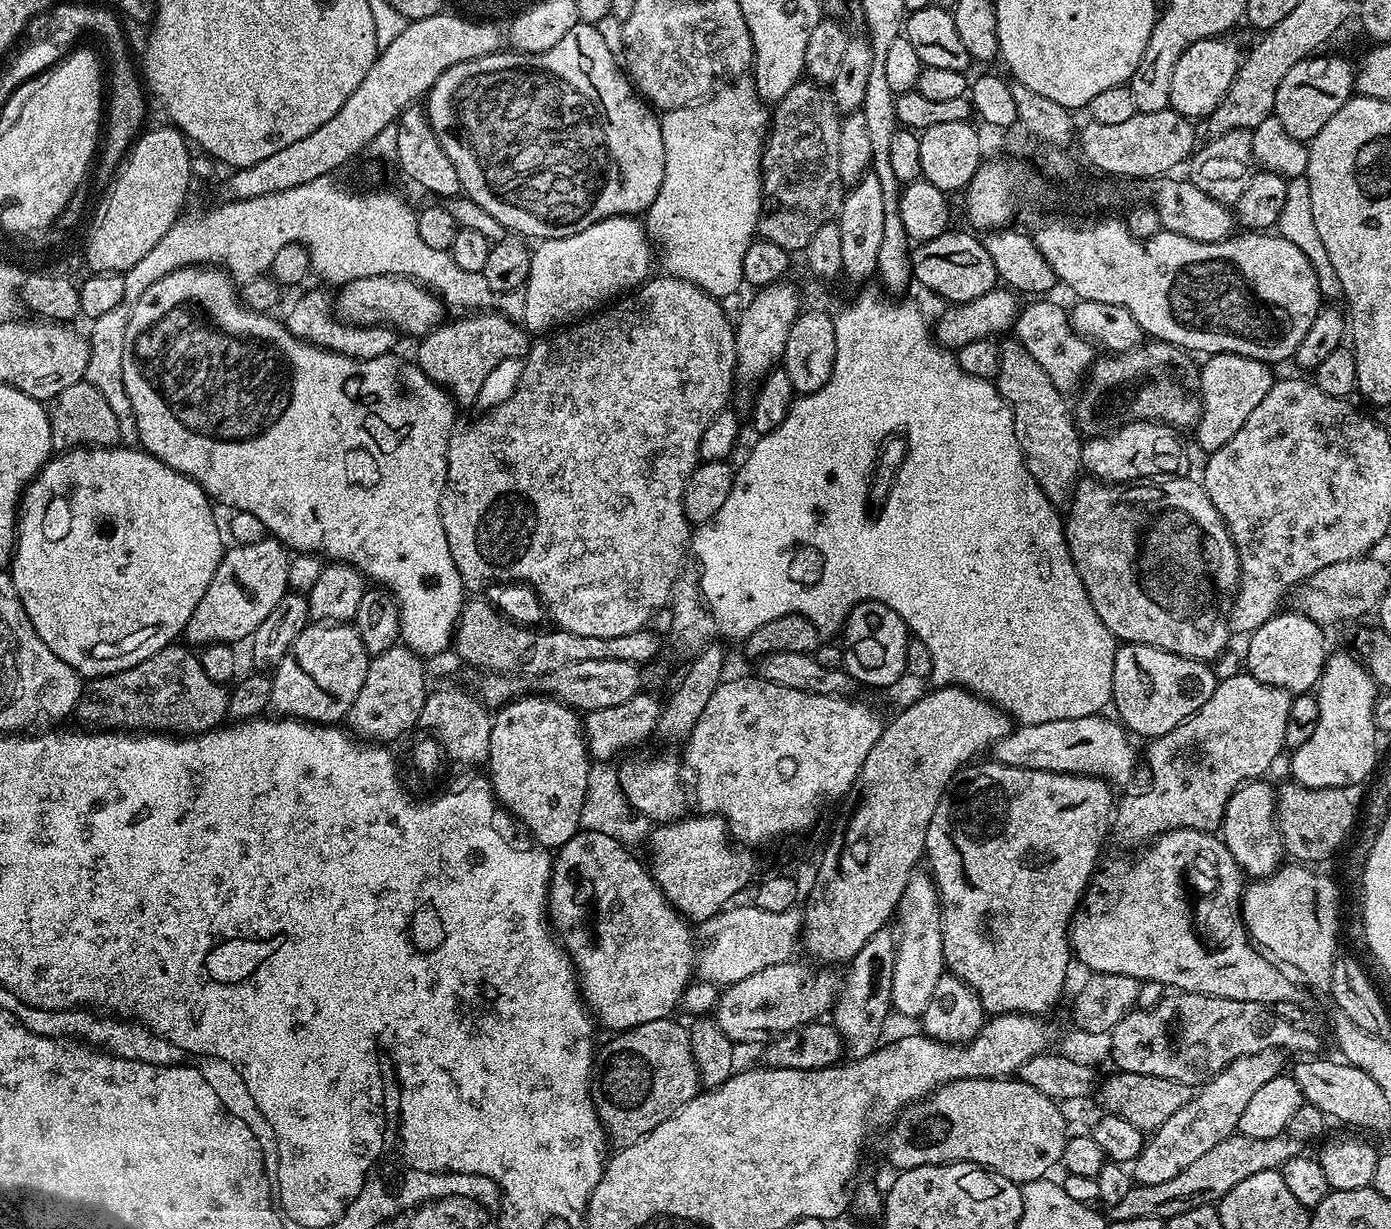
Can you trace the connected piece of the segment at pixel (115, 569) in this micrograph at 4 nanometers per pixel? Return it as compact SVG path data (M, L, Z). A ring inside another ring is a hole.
M81 446L53 455L40 469L40 473L32 479L32 483L25 488L18 509L16 546L10 561L12 585L38 638L42 638L42 642L46 642L46 646L50 646L50 650L54 650L54 654L58 654L58 658L62 658L62 662L66 662L66 666L70 666L82 678L109 676L122 670L130 670L130 666L146 662L146 658L158 654L158 650L173 643L183 633L186 622L194 614L198 602L202 602L202 594L206 594L226 551L225 537L222 535L221 525L220 528L216 525L216 516L212 513L214 504L208 499L208 495L190 477L166 466L149 452L136 446L124 447Z

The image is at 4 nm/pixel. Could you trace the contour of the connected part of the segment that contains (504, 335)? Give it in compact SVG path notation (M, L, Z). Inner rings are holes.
M495 310L461 316L464 316L461 320L449 319L428 332L417 343L420 345L416 348L414 362L435 384L445 388L453 401L464 409L483 394L495 368L502 367L507 360L519 361L527 357L530 336L517 321L501 316Z

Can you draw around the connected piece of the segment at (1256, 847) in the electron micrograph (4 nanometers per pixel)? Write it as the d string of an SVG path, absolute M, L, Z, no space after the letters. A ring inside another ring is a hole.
M1264 778L1250 780L1230 796L1219 827L1224 845L1230 850L1234 862L1238 862L1241 872L1252 878L1275 872L1286 856L1280 831L1276 829L1276 792L1266 781Z

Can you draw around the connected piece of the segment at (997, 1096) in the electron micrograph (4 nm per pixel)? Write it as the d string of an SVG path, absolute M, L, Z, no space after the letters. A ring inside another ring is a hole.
M970 1078L969 1080L955 1080L949 1084L943 1084L938 1090L934 1090L929 1096L925 1096L923 1100L918 1100L914 1104L909 1104L907 1108L901 1111L891 1125L892 1133L888 1136L888 1156L897 1164L897 1169L917 1168L918 1166L926 1166L927 1164L981 1164L984 1168L990 1168L992 1171L1002 1174L1006 1178L1010 1178L1018 1185L1029 1184L1031 1180L1043 1180L1049 1175L1048 1172L1052 1167L1059 1165L1064 1158L1066 1150L1066 1142L1070 1135L1068 1124L1064 1121L1064 1112L1057 1101L1042 1094L1036 1090L1034 1086L1028 1085L1019 1078Z

